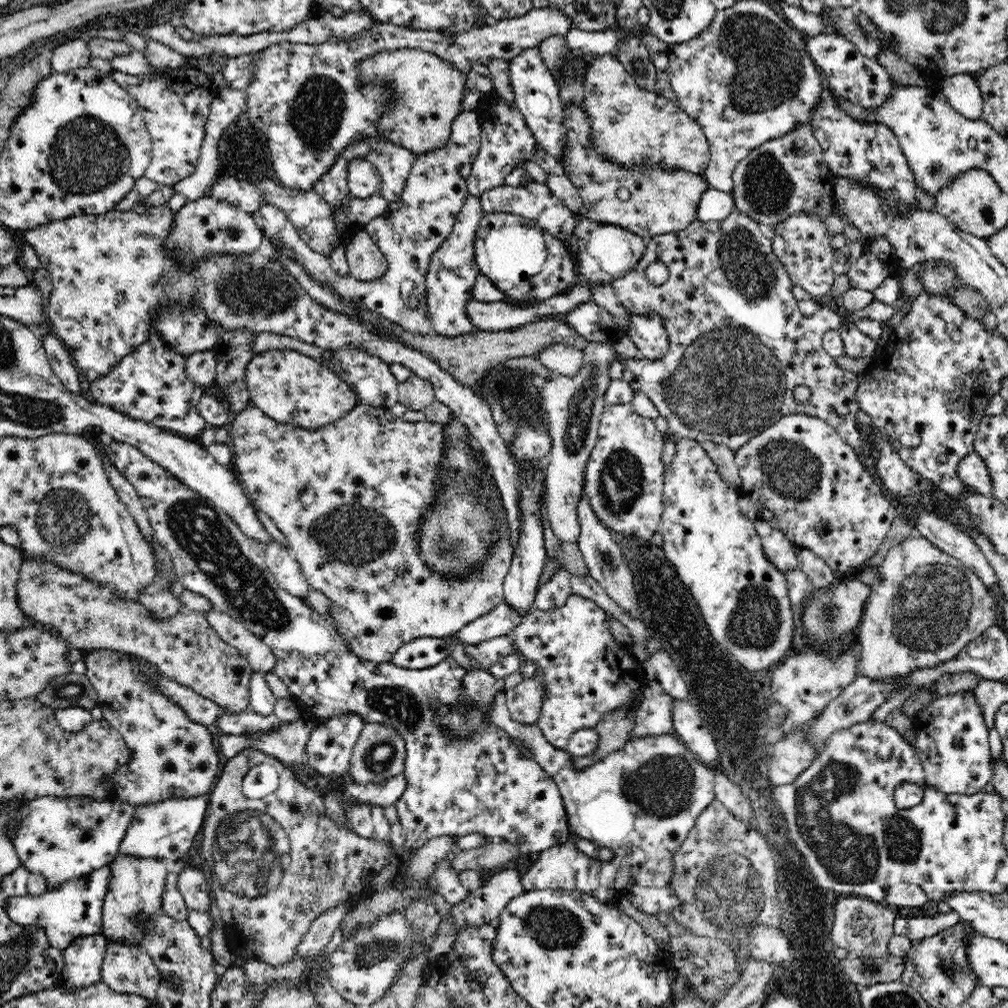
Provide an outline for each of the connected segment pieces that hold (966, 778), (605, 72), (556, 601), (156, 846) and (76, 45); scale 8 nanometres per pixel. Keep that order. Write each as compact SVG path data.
M958 692L932 700L916 718L918 758L922 760L926 782L944 794L978 794L992 780L992 752L982 706L974 692Z
M598 56L590 62L582 106L590 122L590 146L604 162L626 172L688 172L706 178L712 148L700 124L660 94L640 88L618 58Z
M558 566L556 568L556 574L554 578L538 588L538 594L536 594L536 608L546 612L546 610L552 610L552 608L562 608L564 602L572 596L572 576L564 566Z
M194 796L194 798L168 798L162 802L136 806L132 824L120 844L120 854L168 860L172 866L176 866L176 862L180 862L182 856L190 850L198 830L204 826L208 802L210 802L208 796Z
M82 40L62 44L52 54L52 68L56 74L66 74L76 68L90 68L90 58L94 58L88 44Z

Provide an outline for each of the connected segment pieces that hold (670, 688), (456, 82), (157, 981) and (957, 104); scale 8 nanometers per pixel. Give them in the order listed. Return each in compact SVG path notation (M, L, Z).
M666 652L656 654L650 660L646 660L642 664L642 674L646 674L650 682L658 682L666 694L670 694L678 700L686 700L686 696L688 696L686 682L682 678L678 666L670 660L670 656Z
M392 50L380 52L370 60L362 60L362 64L358 64L358 74L360 86L368 86L372 82L390 84L390 88L394 88L390 108L386 108L374 124L374 130L380 132L384 140L398 144L400 148L408 148L410 152L416 152L416 156L446 146L452 122L462 114L462 96L468 80L464 72L458 72L432 52Z
M120 942L106 946L102 964L102 980L108 988L120 994L136 994L150 1002L158 1000L162 974L154 958L142 948L128 948Z
M968 74L942 78L938 80L938 88L944 92L954 110L958 110L964 118L982 120L982 110L984 110L982 92L980 86Z

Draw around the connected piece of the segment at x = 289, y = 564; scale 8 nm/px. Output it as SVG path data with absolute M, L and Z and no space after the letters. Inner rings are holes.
M270 540L270 544L266 546L266 566L280 584L280 588L290 592L292 596L306 598L308 592L312 590L308 578L304 578L302 574L298 558L278 540Z

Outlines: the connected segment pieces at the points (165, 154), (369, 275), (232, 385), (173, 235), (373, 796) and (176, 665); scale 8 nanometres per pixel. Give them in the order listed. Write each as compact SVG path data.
M158 68L156 72L160 74L158 80L144 80L138 76L122 74L118 70L114 70L110 76L136 98L142 118L146 122L146 130L150 134L154 152L152 164L144 176L162 186L176 186L178 182L192 176L200 166L202 144L206 138L206 120L210 116L210 102L214 100L216 88L212 84L196 86L194 80L188 78L186 68Z
M358 230L350 240L346 240L346 258L350 266L350 276L360 286L380 280L388 268L384 252L366 230Z
M236 328L236 330L230 330L230 332L224 332L222 338L220 338L220 346L218 348L212 348L212 354L218 358L218 372L216 372L216 380L212 386L208 386L204 392L208 392L208 396L220 400L220 402L226 402L228 404L228 416L230 420L238 418L240 414L244 414L244 410L248 408L248 404L252 404L252 396L246 388L246 366L250 364L250 360L258 354L258 352L252 352L252 344L256 340L256 332L250 332L248 328Z
M208 196L188 202L178 212L174 212L174 228L170 228L170 236L166 236L166 244L170 244L170 252L174 252L174 260L178 260L178 264L194 264L194 260L222 256L222 252L250 256L250 252L258 252L264 236L266 234L258 228L252 214L242 212L226 200Z
M398 774L394 778L388 778L380 784L354 784L354 782L344 782L342 790L330 790L324 794L324 806L326 814L334 820L336 826L348 828L350 832L356 832L350 826L350 818L346 814L346 808L352 804L368 804L368 806L380 806L382 810L386 806L394 806L400 796L406 790L406 778L404 774Z
M24 556L20 566L18 602L26 618L36 626L54 626L58 636L74 650L120 652L144 658L166 678L170 676L170 680L216 702L230 716L250 710L252 666L236 648L228 646L214 632L204 614L178 612L174 618L158 622L140 602L124 600L112 592L112 588L62 570L52 562L38 562L32 556Z

